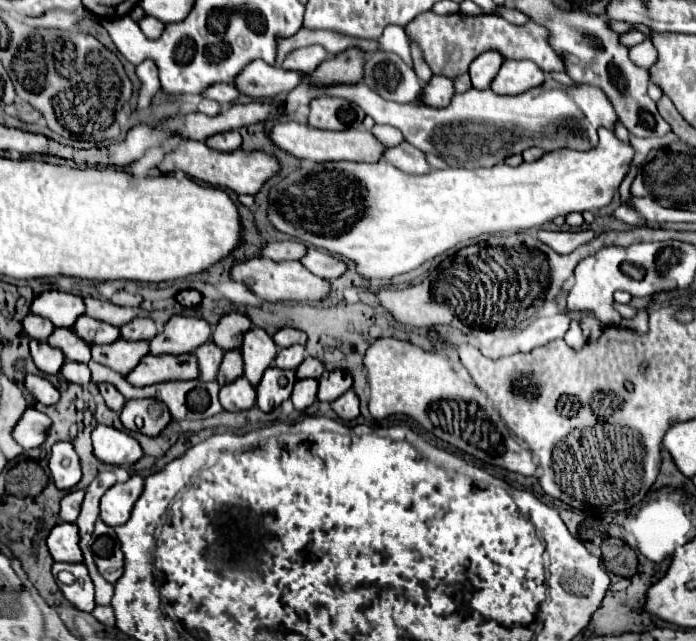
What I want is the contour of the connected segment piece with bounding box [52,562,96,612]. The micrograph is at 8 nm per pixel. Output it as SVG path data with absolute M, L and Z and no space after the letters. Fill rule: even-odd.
M56 562L52 566L52 574L54 574L56 584L62 590L64 598L70 604L74 604L78 610L84 610L84 612L92 612L94 610L94 606L96 606L94 604L94 584L92 584L92 580L88 576L88 570L86 570L86 566L82 562L80 564L60 564L60 562ZM64 570L74 576L72 584L60 582L58 574L64 572Z

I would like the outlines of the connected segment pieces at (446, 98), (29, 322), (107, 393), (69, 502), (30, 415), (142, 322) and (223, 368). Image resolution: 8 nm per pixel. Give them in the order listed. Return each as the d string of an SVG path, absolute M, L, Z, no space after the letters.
M432 76L432 80L424 86L420 100L430 108L446 108L452 96L454 96L452 80L446 76Z
M28 314L24 320L22 320L22 326L24 326L24 332L34 338L34 340L40 340L44 342L52 330L54 330L54 324L50 324L50 320L46 318L40 318L40 316L34 316L34 314Z
M100 384L98 388L100 388L100 394L102 394L102 398L104 398L104 402L108 404L110 410L120 412L124 408L126 400L124 400L124 396L112 384Z
M70 490L60 500L60 518L62 518L62 522L76 522L82 500L84 500L84 490Z
M26 408L20 420L12 428L12 438L22 448L34 448L44 444L46 440L46 428L50 426L48 416L38 412L36 408Z
M134 318L132 322L120 326L122 340L150 340L156 336L156 326L150 318Z
M228 350L228 352L224 354L222 364L220 364L216 382L218 382L220 386L230 384L230 382L234 382L236 378L240 378L242 372L244 372L244 368L242 368L242 356L240 356L240 350Z

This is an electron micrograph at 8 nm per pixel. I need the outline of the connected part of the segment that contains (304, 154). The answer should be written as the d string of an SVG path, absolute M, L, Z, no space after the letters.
M278 122L272 128L270 138L276 146L290 152L292 156L300 160L314 160L314 162L328 162L328 160L354 160L354 162L378 162L384 158L384 152L388 150L370 130L360 128L348 128L342 132L330 132L330 130L318 130L310 128L298 122Z

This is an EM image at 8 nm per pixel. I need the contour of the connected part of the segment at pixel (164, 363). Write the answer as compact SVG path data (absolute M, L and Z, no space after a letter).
M146 354L140 364L126 376L132 386L150 386L168 380L192 380L198 378L198 360L192 354L180 356L154 356Z

